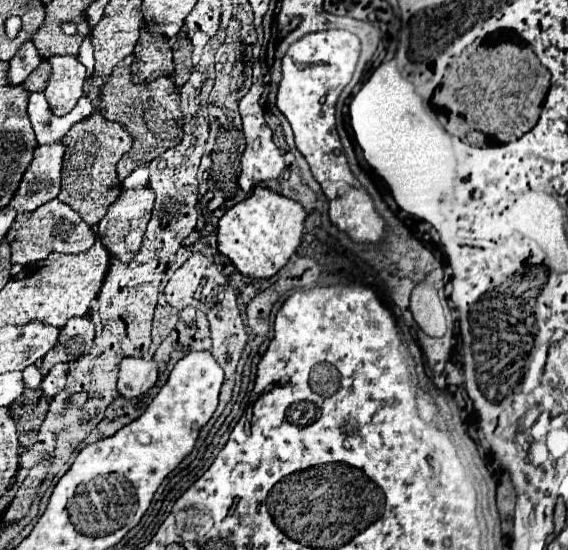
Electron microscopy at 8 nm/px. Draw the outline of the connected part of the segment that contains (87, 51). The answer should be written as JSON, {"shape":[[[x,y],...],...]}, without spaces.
{"shape":[[[87,34],[87,38],[81,42],[81,46],[79,46],[79,56],[77,56],[79,60],[81,60],[81,64],[87,68],[87,82],[85,82],[85,90],[89,88],[89,78],[91,78],[91,74],[93,74],[93,64],[95,64],[95,60],[93,60],[93,46],[91,46],[91,34]]]}

